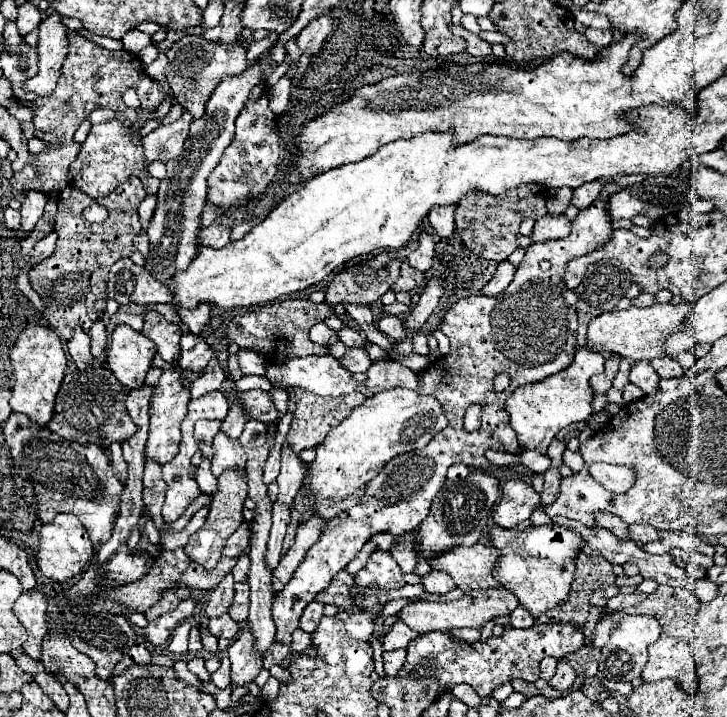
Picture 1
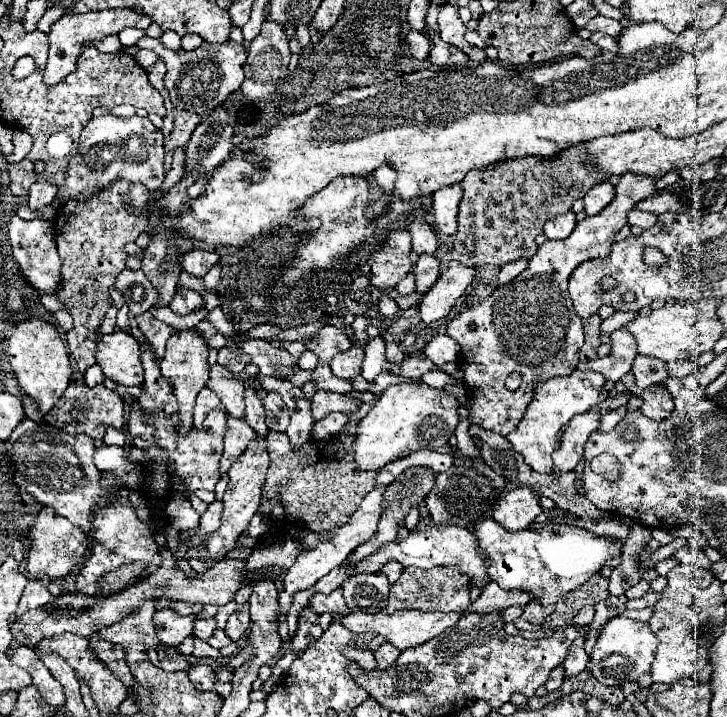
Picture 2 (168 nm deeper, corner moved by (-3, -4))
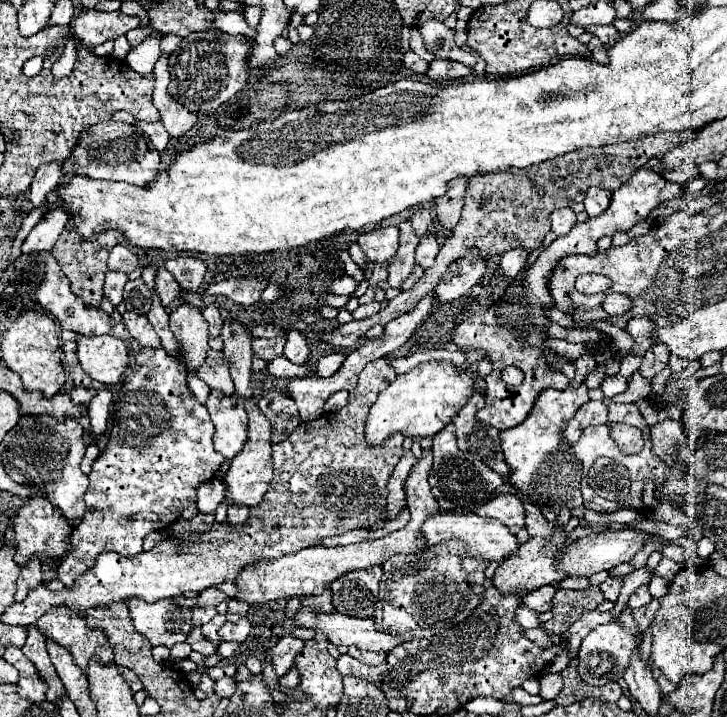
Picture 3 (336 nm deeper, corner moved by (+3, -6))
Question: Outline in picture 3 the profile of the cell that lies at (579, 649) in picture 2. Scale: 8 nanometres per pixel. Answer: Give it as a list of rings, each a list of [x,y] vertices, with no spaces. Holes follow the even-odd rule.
[[[591,611],[591,613],[585,613],[573,627],[569,627],[569,645],[571,645],[571,655],[573,659],[577,659],[577,653],[579,653],[579,645],[581,641],[585,639],[585,635],[589,631],[593,631],[593,627],[601,625],[601,623],[609,623],[613,621],[615,617],[611,613],[599,613],[599,611]]]

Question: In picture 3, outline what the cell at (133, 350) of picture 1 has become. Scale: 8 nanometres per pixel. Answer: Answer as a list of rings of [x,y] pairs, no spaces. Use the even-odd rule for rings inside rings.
[[[81,337],[77,341],[77,357],[83,371],[105,385],[123,383],[129,367],[127,343],[119,337]]]

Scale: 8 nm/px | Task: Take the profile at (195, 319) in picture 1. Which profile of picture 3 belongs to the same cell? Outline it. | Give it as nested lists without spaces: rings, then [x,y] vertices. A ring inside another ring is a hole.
[[[164,267],[157,269],[155,283],[157,283],[157,293],[159,293],[159,297],[161,297],[163,307],[169,307],[169,303],[171,303],[173,299],[177,299],[179,293],[181,293],[179,283],[177,283],[173,275]]]

